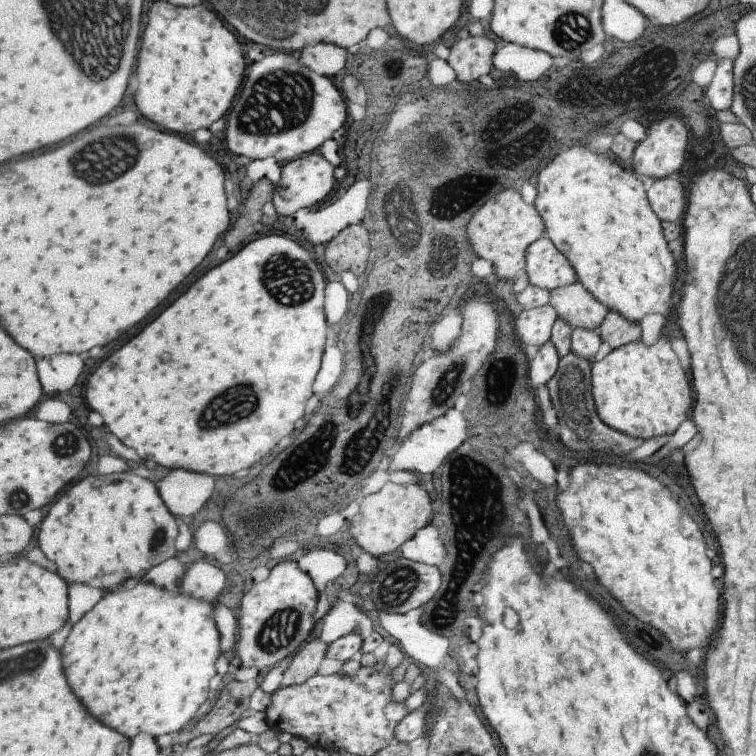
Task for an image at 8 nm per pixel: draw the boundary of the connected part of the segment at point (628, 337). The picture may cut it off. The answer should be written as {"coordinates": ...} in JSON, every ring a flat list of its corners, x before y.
{"coordinates":[[611,311,599,328,602,340,609,342,613,350,641,340,639,323,629,322,621,313]]}

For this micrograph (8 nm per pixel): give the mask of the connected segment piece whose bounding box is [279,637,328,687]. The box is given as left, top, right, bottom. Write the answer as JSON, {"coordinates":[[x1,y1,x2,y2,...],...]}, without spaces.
{"coordinates":[[319,637,309,641,303,649,292,659,291,664,283,674,279,687,303,684,312,676,315,676,321,668,321,662,325,660,328,644]]}

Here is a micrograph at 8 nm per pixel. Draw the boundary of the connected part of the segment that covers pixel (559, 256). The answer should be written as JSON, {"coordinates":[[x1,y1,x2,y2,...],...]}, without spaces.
{"coordinates":[[548,237,536,240,529,246,525,272,529,284,550,291,579,281,572,263]]}

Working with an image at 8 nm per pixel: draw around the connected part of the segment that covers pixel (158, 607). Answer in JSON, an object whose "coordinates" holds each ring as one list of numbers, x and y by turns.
{"coordinates":[[139,582,133,588,127,588,123,592,115,590,115,594,109,594,108,592,99,604,96,604,75,624,69,638,66,640,67,644,63,647,63,650,65,650,65,670,69,670,69,682,73,682,73,690,77,690,77,696,81,698,81,702,85,702,85,706,89,706,91,714,101,718,101,722,109,722,109,726,113,726,115,730,121,730,121,734,125,734,127,738,135,738,141,732,151,734,158,740,161,740,161,736,163,736,163,740,168,739,175,732,179,735,179,730,182,730,187,722,191,722,195,718,195,714,199,712,199,708,207,702,207,698,209,698,212,691,209,682,218,673,215,664,217,664,217,656,219,656,221,636,219,636,219,630,213,622,213,610,215,610,215,606,209,604,209,602,187,598,187,596,181,596,181,594,171,596,167,590,155,588,149,582]]}

